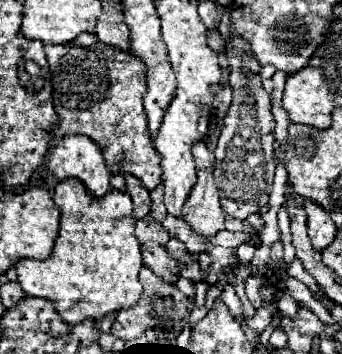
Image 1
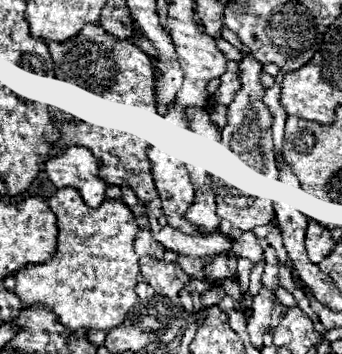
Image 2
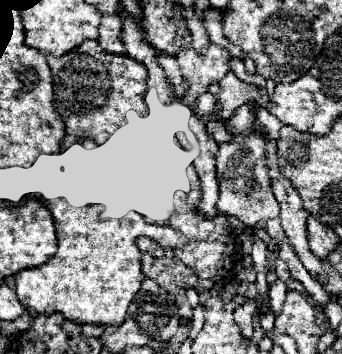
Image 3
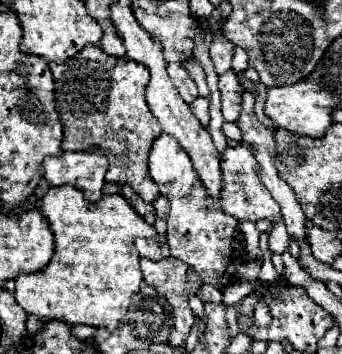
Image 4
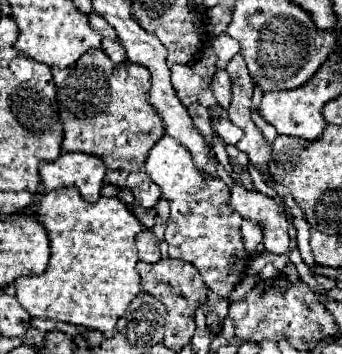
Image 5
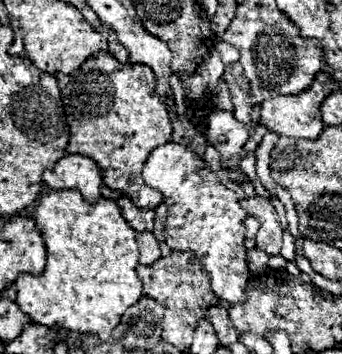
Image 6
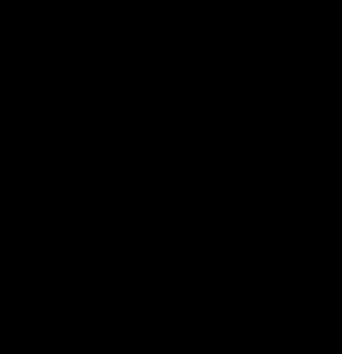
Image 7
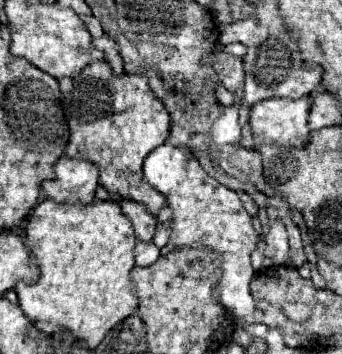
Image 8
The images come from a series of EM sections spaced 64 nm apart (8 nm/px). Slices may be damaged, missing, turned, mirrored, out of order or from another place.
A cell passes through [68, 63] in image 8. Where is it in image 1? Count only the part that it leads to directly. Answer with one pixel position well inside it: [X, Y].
[59, 6]

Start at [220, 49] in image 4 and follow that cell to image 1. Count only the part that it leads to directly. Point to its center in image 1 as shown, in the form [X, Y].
[197, 68]

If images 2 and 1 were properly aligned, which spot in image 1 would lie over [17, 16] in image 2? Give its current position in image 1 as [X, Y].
[15, 23]

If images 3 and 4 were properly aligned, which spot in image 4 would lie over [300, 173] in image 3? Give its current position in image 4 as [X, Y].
[300, 173]

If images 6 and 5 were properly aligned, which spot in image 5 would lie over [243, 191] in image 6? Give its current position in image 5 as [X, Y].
[244, 193]

